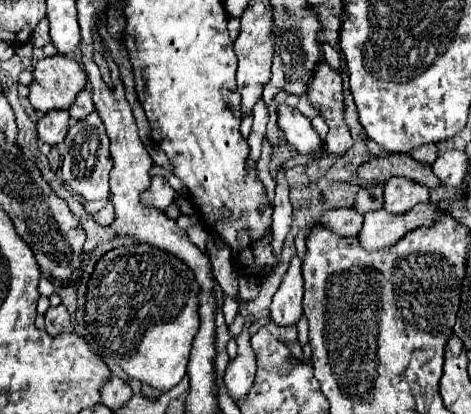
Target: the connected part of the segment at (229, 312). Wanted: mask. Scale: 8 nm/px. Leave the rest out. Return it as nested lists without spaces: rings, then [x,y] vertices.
[[[224,296],[224,306],[222,306],[222,312],[224,312],[224,318],[226,318],[226,324],[230,326],[230,322],[234,320],[236,312],[238,312],[238,300],[234,300],[232,296]]]

